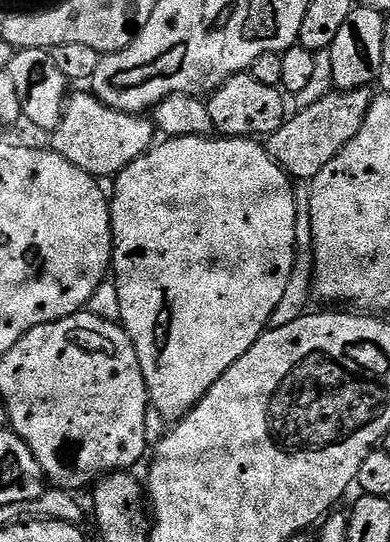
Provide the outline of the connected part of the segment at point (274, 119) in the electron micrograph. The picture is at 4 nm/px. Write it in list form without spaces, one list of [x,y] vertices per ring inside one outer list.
[[[243,72],[225,78],[222,84],[209,94],[205,104],[211,116],[210,124],[215,130],[219,129],[222,132],[219,134],[225,135],[226,137],[262,139],[277,131],[287,121],[288,110],[286,111],[286,105],[282,102],[282,97],[284,98],[284,93],[281,88],[260,83],[260,79],[256,79],[249,72]]]

